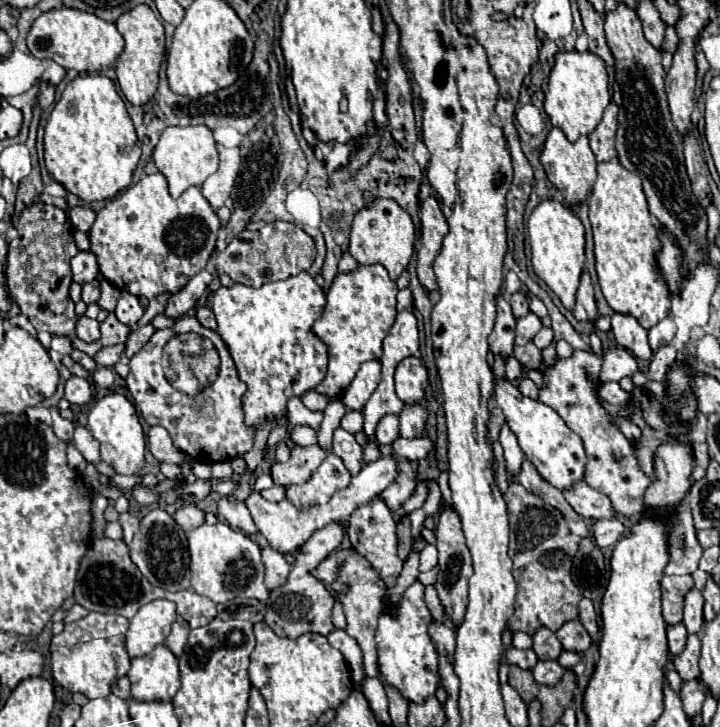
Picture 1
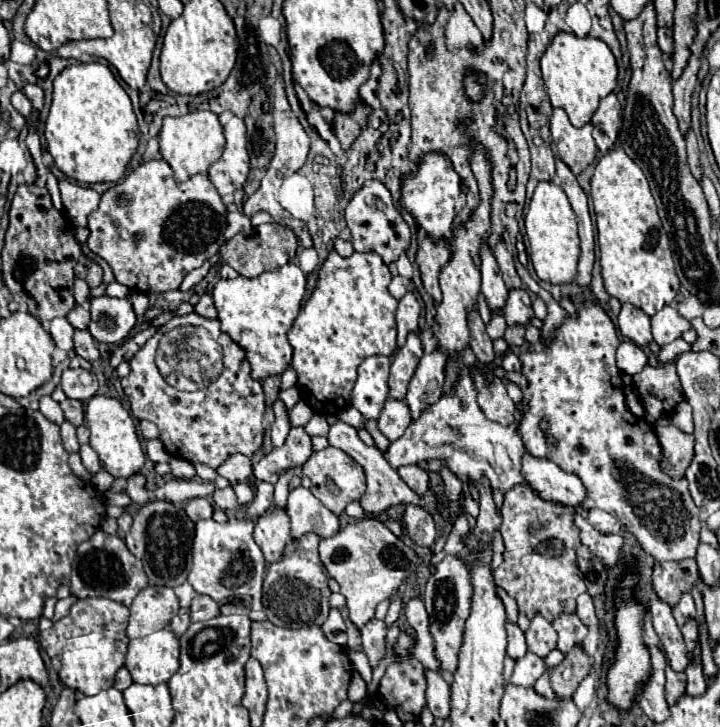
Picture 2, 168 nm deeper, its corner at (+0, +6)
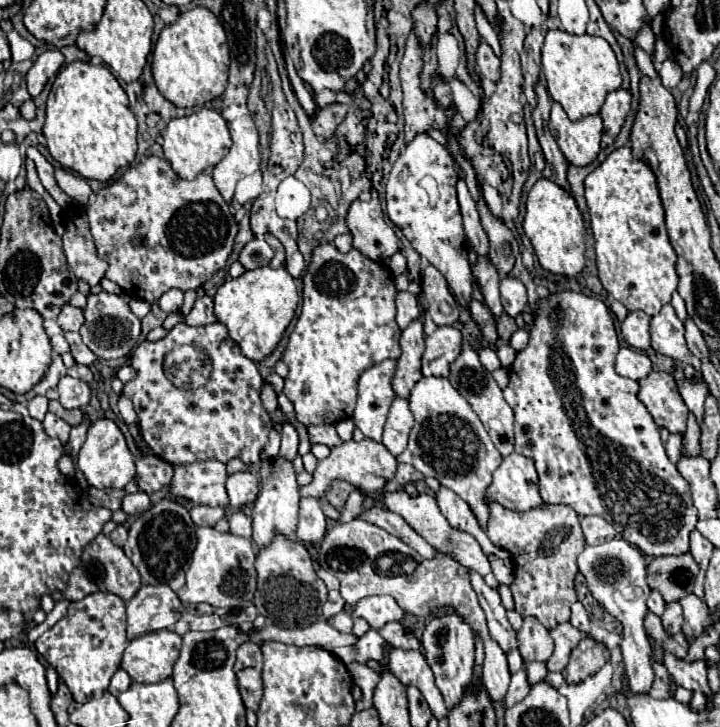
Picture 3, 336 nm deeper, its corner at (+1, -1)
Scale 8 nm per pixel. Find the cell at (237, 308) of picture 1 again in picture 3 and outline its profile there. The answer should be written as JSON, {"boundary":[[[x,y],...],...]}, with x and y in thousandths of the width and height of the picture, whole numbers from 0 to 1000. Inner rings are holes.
{"boundary":[[[361,367],[356,373],[342,373],[331,384],[317,381],[297,406],[297,431],[303,442],[317,450],[319,464],[353,499],[367,497],[386,477],[397,450],[408,439],[411,422],[414,395],[394,367]]]}

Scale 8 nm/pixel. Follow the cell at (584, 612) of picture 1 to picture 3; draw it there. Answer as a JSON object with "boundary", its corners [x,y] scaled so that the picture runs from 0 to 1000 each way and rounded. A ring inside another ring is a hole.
{"boundary":[[[800,827],[794,832],[794,849],[792,849],[792,857],[806,865],[808,871],[814,871],[819,865],[819,849],[817,849],[817,840],[811,838],[811,832],[806,827]]]}

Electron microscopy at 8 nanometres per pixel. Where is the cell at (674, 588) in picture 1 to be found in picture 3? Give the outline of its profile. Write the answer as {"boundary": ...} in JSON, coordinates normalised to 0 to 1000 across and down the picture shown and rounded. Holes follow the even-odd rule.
{"boundary":[[[958,761],[906,769],[900,777],[900,805],[903,810],[911,810],[925,829],[936,829],[964,813],[969,785],[969,774]]]}

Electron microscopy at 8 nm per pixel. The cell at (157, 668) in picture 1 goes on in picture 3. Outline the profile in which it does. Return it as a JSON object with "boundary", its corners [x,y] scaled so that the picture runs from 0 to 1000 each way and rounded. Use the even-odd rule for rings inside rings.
{"boundary":[[[214,868],[181,882],[169,904],[169,920],[189,939],[222,939],[239,928],[253,876],[242,868]]]}

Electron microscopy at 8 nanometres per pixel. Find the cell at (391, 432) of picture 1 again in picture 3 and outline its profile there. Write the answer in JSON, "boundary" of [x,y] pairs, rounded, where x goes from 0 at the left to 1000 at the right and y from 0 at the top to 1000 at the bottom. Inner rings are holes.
{"boundary":[[[547,549],[542,568],[539,568],[539,579],[533,585],[533,604],[531,604],[531,612],[544,626],[556,626],[556,620],[561,620],[572,582],[575,582],[575,574],[572,574],[572,565],[567,560],[567,552]]]}

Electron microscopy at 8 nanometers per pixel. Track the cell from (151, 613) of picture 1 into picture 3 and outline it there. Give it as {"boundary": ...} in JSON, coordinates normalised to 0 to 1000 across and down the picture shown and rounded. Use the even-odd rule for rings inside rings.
{"boundary":[[[197,805],[194,813],[175,829],[178,879],[189,879],[222,865],[239,865],[250,851],[253,829],[236,807]]]}

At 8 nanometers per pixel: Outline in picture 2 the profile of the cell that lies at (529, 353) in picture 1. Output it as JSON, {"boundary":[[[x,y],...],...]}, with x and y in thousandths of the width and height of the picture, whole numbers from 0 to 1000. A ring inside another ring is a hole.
{"boundary":[[[707,448],[701,454],[701,462],[699,465],[701,465],[701,470],[707,476],[724,476],[724,473],[729,473],[726,459],[729,459],[729,448]]]}

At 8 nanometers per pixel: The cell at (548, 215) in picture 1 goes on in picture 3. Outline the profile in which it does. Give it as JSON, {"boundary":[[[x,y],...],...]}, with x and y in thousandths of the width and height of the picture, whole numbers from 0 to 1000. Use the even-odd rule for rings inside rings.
{"boundary":[[[747,246],[733,265],[731,276],[731,298],[728,298],[728,320],[736,329],[747,362],[753,370],[797,381],[811,370],[811,304],[800,285],[800,276],[764,246]]]}

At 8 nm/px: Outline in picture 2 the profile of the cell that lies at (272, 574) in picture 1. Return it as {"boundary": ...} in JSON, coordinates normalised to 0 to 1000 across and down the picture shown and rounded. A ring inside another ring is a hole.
{"boundary":[[[374,699],[354,721],[354,746],[365,757],[371,773],[385,773],[393,765],[393,754],[404,746],[399,699]]]}

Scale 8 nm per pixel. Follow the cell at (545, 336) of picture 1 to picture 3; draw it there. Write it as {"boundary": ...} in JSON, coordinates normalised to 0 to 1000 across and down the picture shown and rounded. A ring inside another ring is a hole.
{"boundary":[[[719,453],[719,455],[711,461],[708,475],[711,475],[717,483],[725,483],[725,480],[733,475],[733,469],[736,469],[736,458],[733,458],[731,453]]]}

